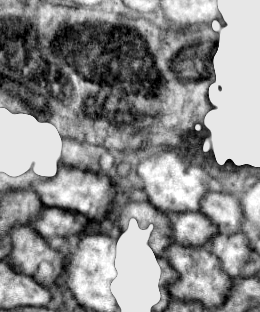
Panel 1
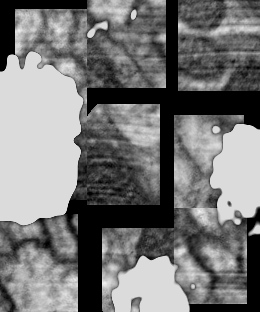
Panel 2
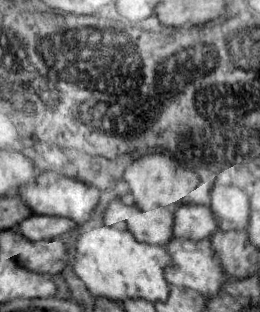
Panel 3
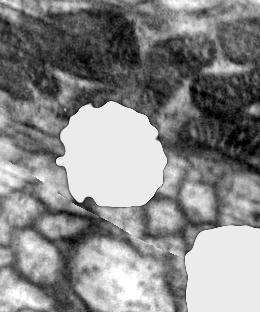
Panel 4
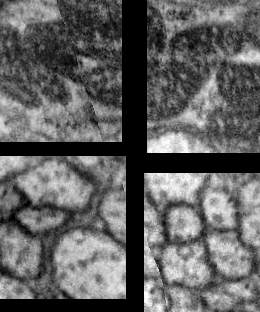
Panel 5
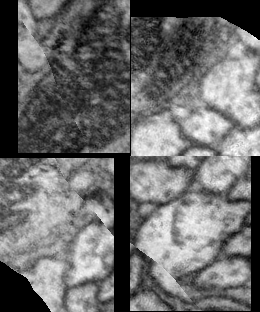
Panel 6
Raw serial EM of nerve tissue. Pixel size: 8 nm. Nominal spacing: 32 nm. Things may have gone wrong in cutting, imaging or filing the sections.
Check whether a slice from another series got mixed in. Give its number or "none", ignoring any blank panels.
none

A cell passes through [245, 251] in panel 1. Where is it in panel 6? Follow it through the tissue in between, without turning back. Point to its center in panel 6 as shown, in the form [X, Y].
[251, 146]

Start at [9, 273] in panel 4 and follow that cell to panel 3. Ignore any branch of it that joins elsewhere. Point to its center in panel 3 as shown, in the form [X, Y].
[7, 279]

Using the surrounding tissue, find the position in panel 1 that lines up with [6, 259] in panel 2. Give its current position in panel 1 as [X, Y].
[165, 278]

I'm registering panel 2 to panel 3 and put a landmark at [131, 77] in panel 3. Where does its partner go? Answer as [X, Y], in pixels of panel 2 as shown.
[242, 86]

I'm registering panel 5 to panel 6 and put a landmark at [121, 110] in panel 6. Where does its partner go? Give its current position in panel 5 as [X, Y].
[158, 105]

